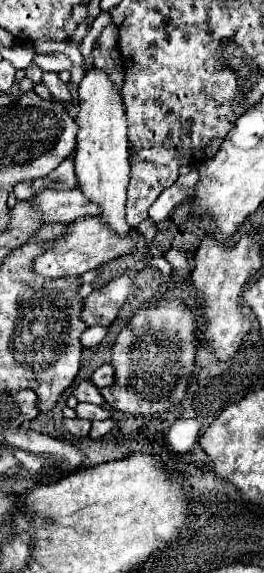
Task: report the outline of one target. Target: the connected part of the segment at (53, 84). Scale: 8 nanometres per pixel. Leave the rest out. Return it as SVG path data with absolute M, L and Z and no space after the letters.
M46 72L46 74L42 76L42 84L46 84L46 88L50 90L50 94L52 94L56 100L64 100L64 102L70 100L68 86L58 78L56 72Z

